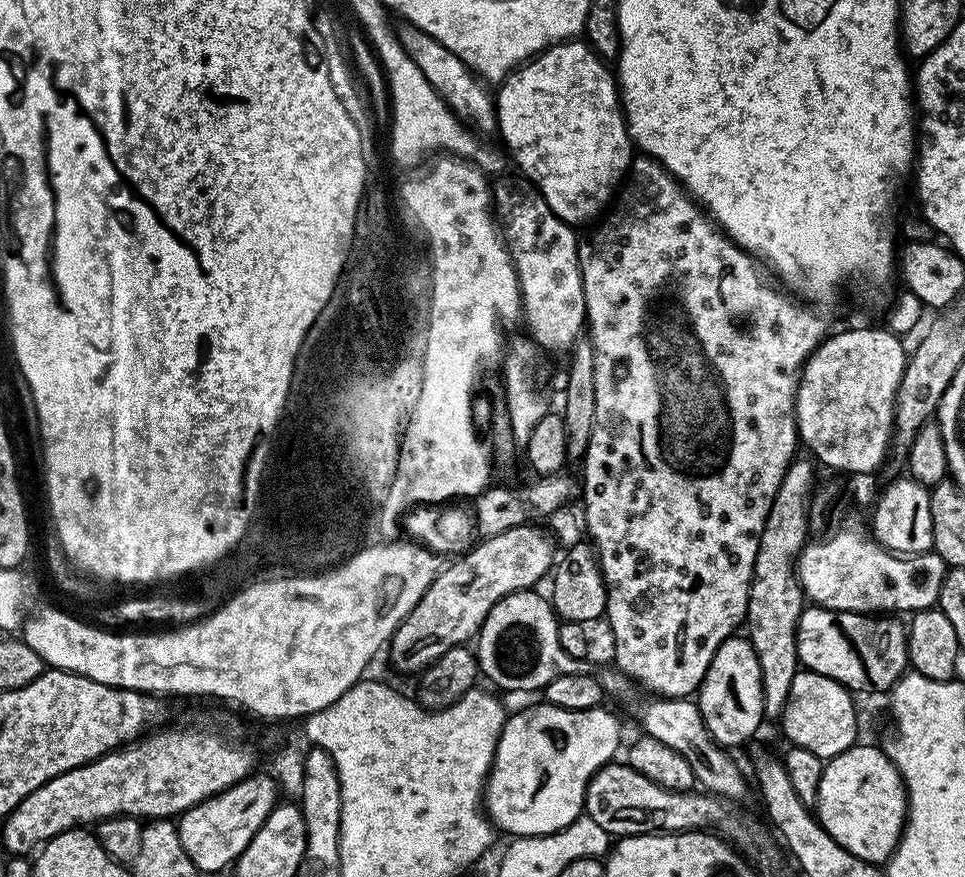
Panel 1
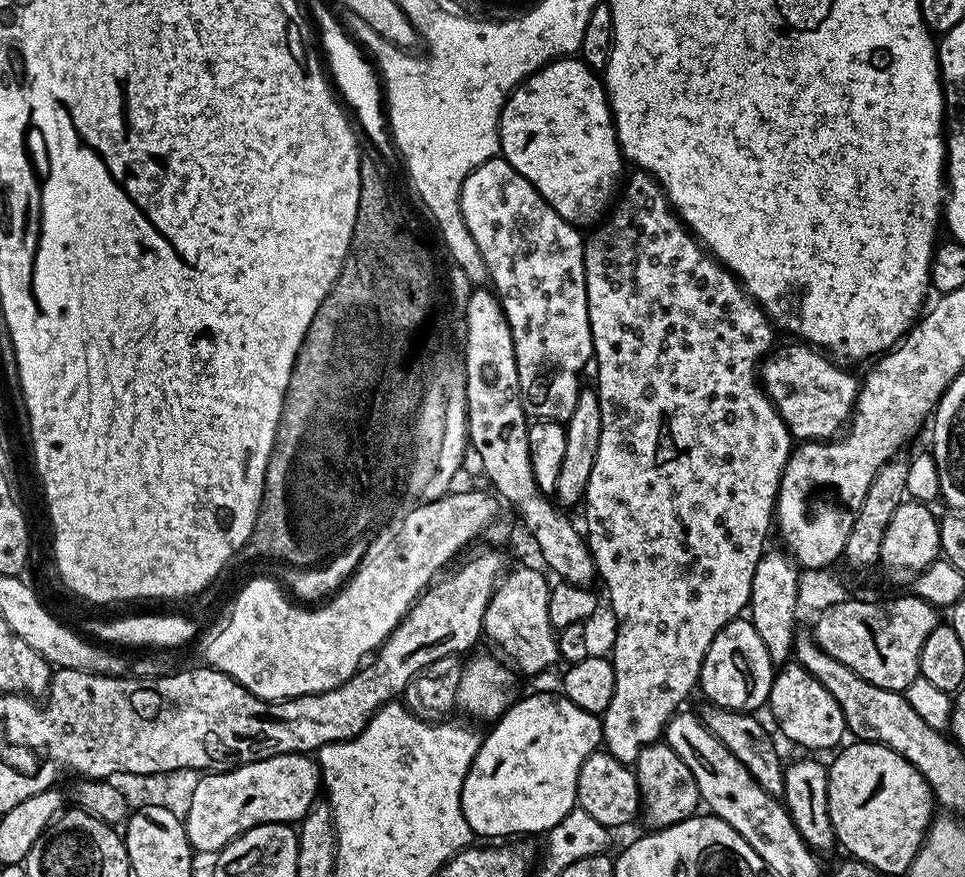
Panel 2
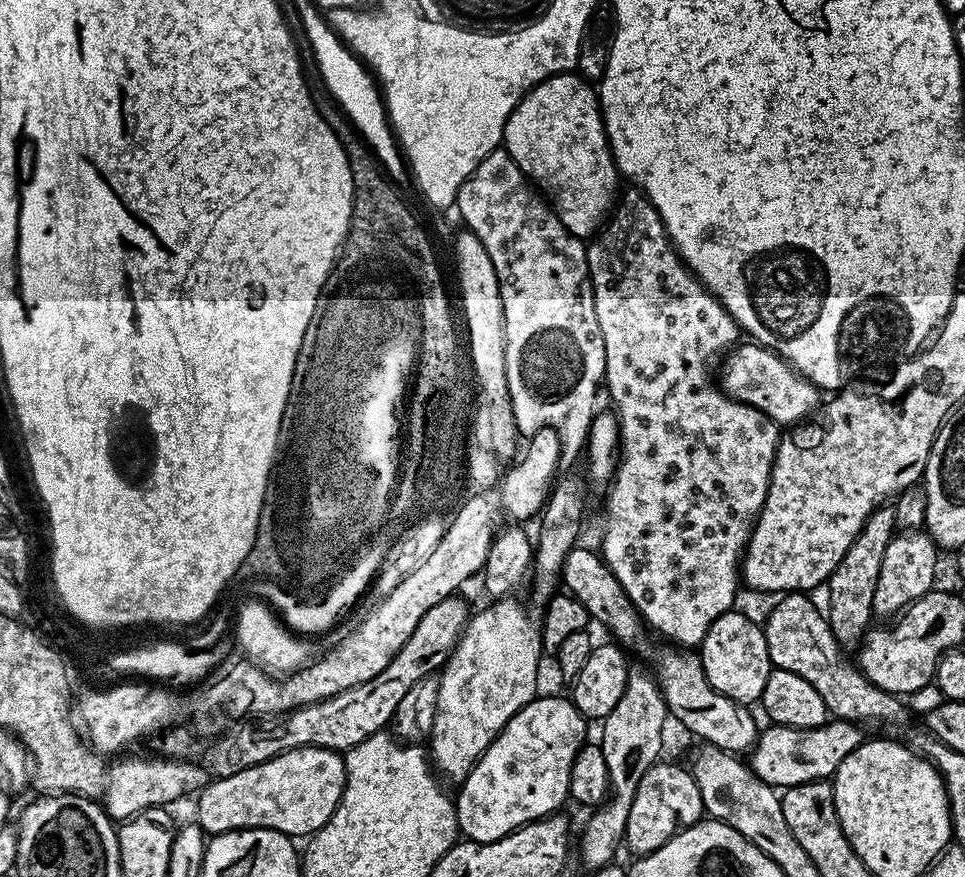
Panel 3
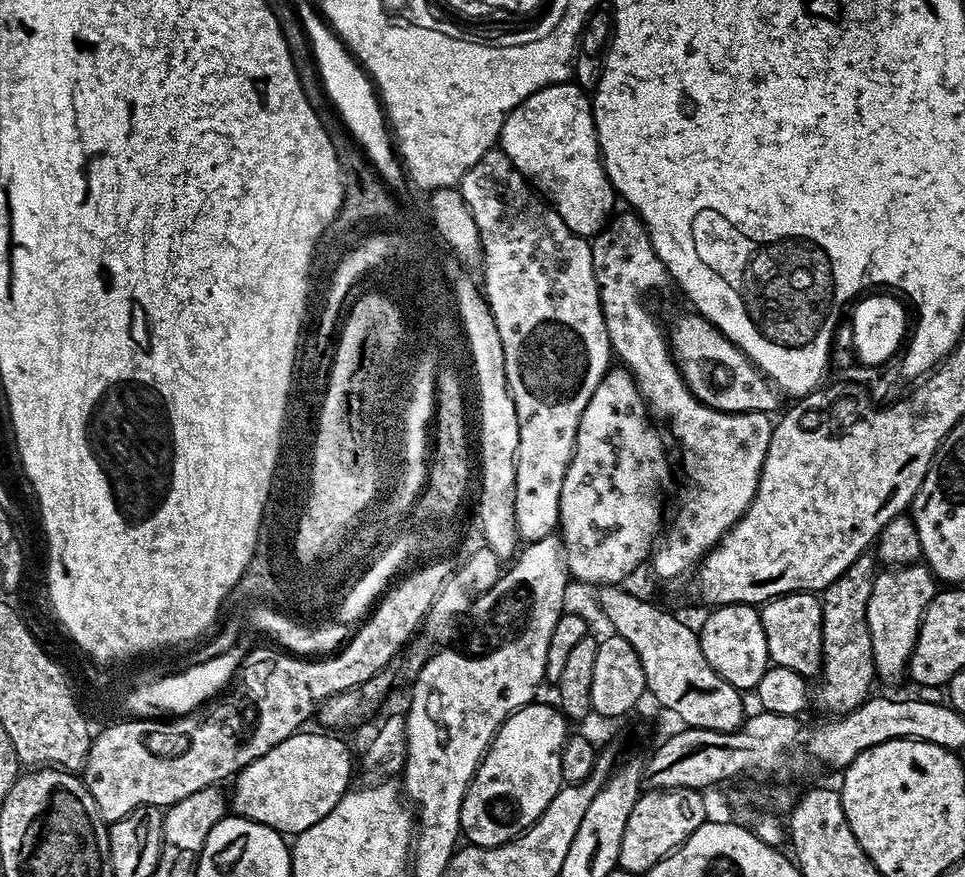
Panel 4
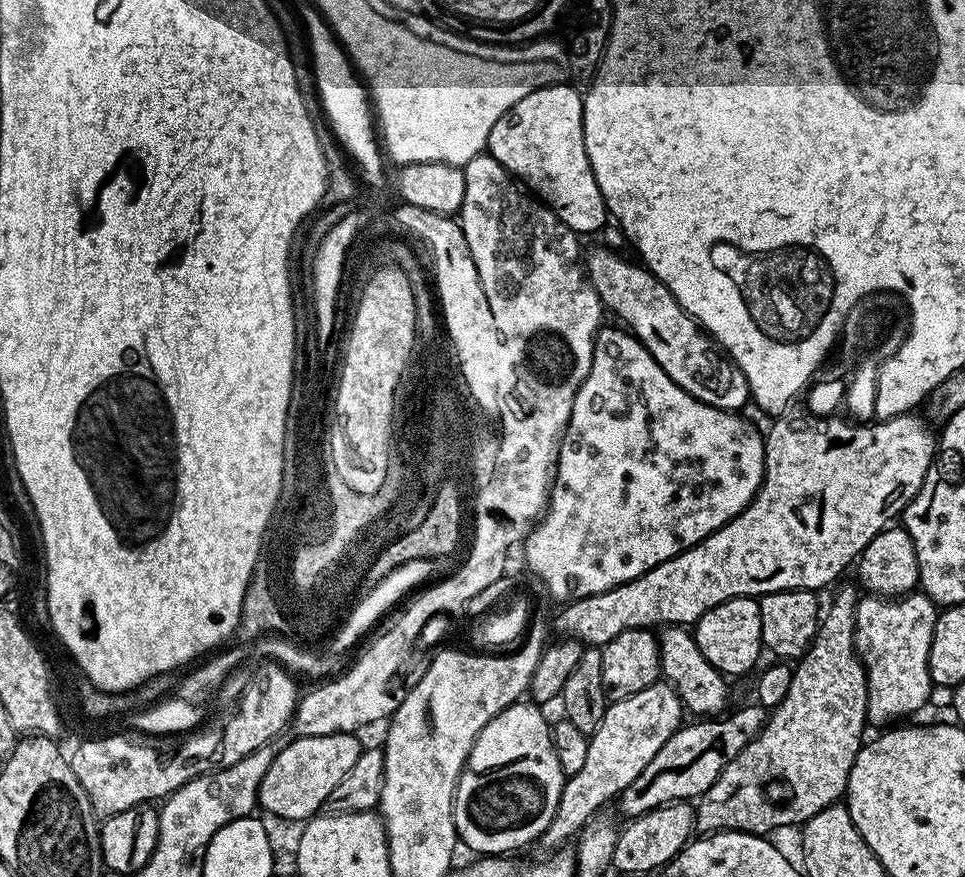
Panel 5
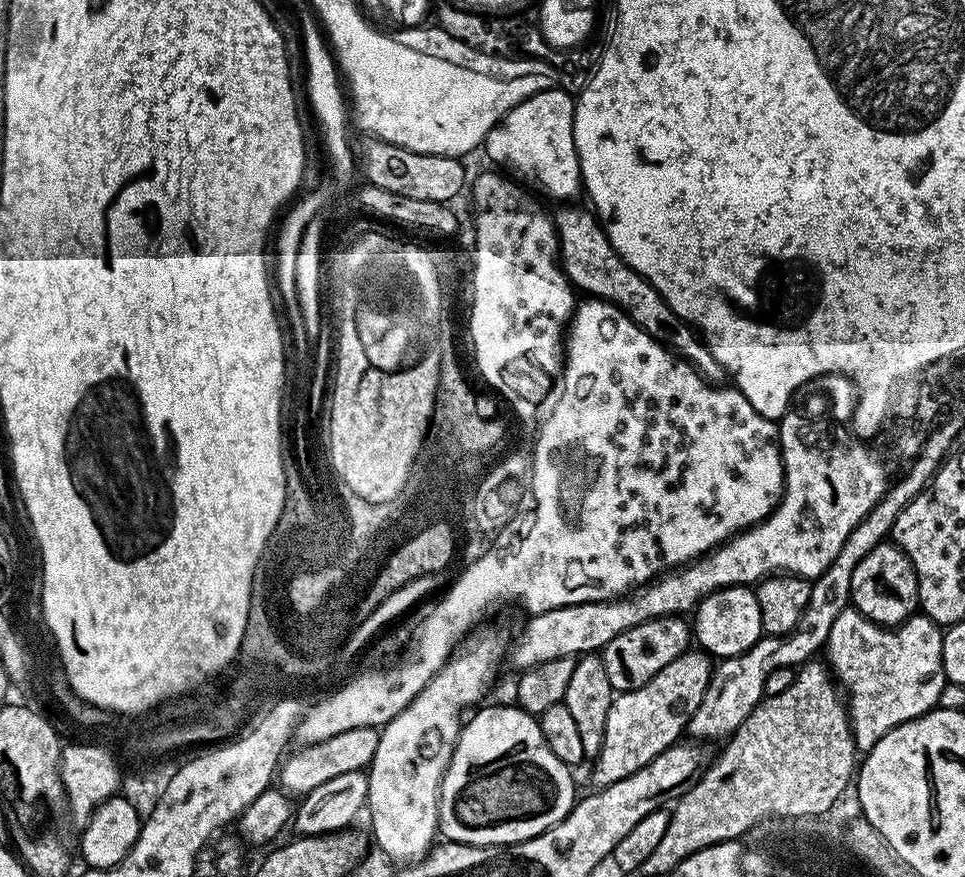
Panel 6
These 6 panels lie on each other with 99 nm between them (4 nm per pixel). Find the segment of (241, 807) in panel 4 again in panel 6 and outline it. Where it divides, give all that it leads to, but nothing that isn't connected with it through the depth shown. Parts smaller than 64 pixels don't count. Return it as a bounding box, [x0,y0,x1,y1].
[278,728,380,794]

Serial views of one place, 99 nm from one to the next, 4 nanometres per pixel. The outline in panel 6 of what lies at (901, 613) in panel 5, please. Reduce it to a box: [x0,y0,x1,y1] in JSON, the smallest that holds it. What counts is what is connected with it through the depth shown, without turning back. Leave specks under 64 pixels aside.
[826,606,946,754]

